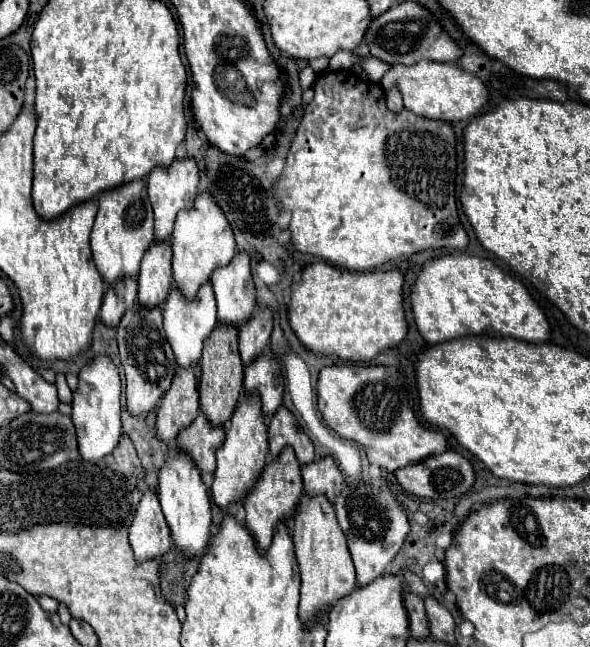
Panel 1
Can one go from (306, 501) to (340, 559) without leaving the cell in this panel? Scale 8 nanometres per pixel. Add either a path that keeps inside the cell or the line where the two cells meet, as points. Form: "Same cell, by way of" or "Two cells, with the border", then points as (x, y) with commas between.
Same cell, by way of (317, 535), (317, 546)

